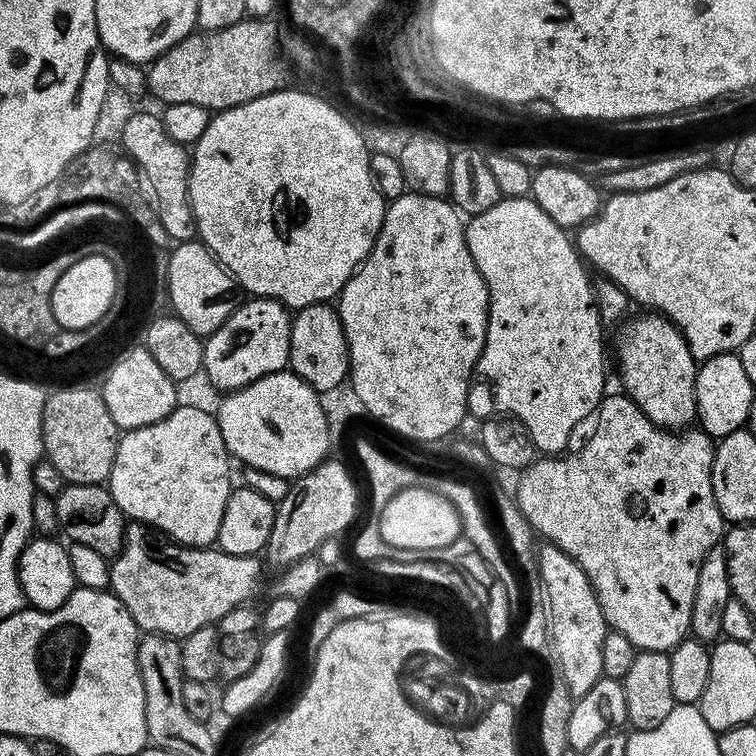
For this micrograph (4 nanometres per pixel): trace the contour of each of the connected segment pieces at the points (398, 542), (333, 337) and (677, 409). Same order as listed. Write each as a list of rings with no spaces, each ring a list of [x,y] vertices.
[[[424,486],[403,487],[400,492],[395,493],[388,502],[385,509],[378,515],[380,521],[379,539],[385,540],[390,546],[398,546],[406,550],[434,550],[444,548],[448,544],[461,539],[460,515],[456,508],[444,496],[438,492],[431,492]]]
[[[331,303],[311,304],[299,309],[292,316],[288,362],[291,371],[298,378],[305,380],[321,394],[334,391],[343,380],[345,383],[349,379],[350,361],[346,334],[340,321],[340,313]]]
[[[644,314],[641,320],[636,320],[632,324],[632,336],[624,336],[620,340],[620,380],[624,383],[623,391],[635,402],[638,407],[647,414],[652,421],[656,423],[657,428],[667,428],[669,430],[684,430],[689,427],[688,424],[697,419],[696,415],[696,370],[698,361],[690,354],[690,346],[686,346],[686,338],[675,328],[666,317],[659,314]]]

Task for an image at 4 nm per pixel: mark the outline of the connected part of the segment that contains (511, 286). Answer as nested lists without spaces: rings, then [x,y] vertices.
[[[502,198],[490,210],[471,217],[464,225],[466,246],[470,250],[470,258],[474,258],[474,266],[484,276],[488,284],[488,325],[486,338],[482,346],[482,354],[476,363],[476,371],[472,374],[472,382],[468,385],[468,411],[474,417],[496,418],[503,414],[508,418],[515,418],[523,424],[530,438],[534,442],[537,453],[560,454],[565,451],[572,431],[600,407],[601,400],[606,395],[604,389],[604,331],[605,325],[600,318],[600,311],[596,309],[594,284],[588,281],[589,269],[582,259],[575,243],[570,239],[569,233],[560,228],[531,198]]]

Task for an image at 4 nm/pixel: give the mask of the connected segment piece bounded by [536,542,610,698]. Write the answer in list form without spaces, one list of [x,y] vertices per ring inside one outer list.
[[[544,542],[539,545],[536,557],[542,574],[542,586],[546,586],[546,620],[550,625],[550,636],[552,632],[552,644],[556,647],[556,660],[560,663],[558,676],[569,688],[569,694],[578,698],[604,676],[602,648],[610,629],[594,594],[594,586],[590,586],[590,578],[586,578],[586,570],[582,570],[570,554]]]

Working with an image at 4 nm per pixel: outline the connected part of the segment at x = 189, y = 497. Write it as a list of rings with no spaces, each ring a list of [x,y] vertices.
[[[177,406],[166,418],[150,426],[125,431],[121,435],[106,487],[129,521],[139,522],[152,530],[157,528],[177,545],[207,548],[216,544],[228,495],[234,490],[234,483],[228,477],[228,463],[228,447],[215,415],[204,408]]]

